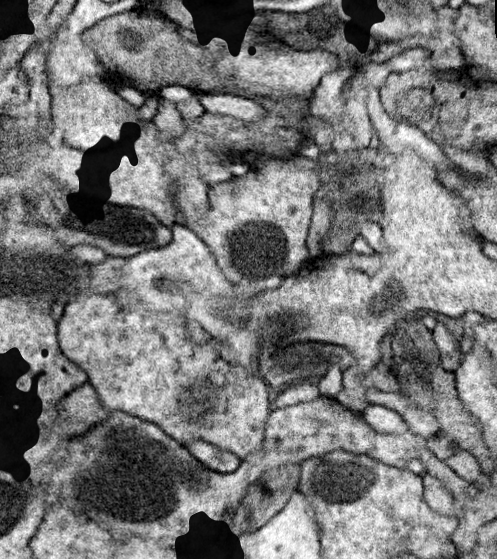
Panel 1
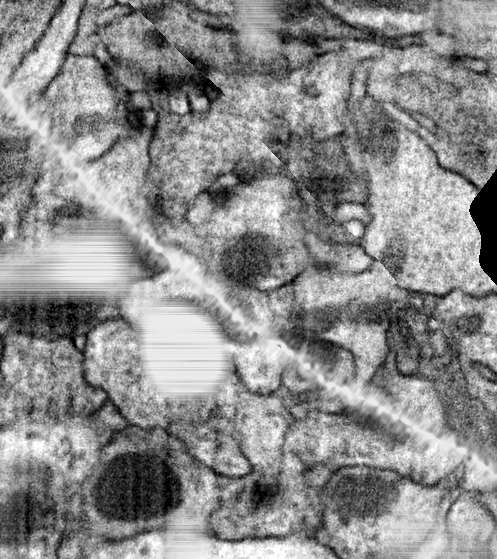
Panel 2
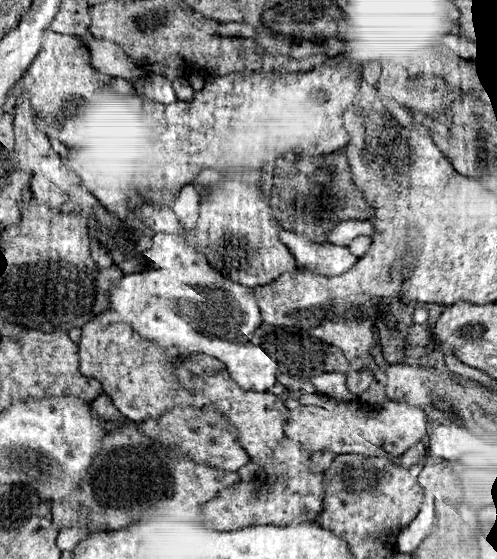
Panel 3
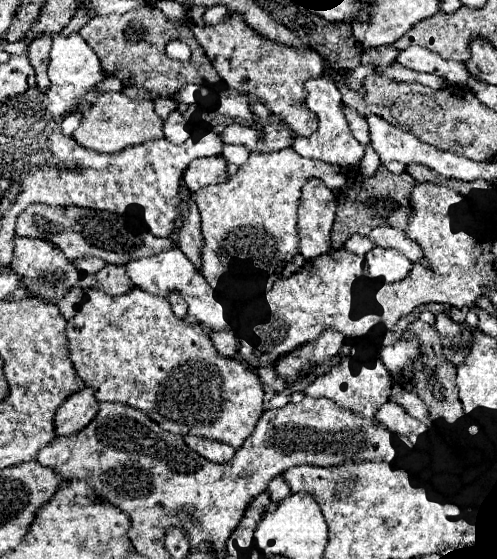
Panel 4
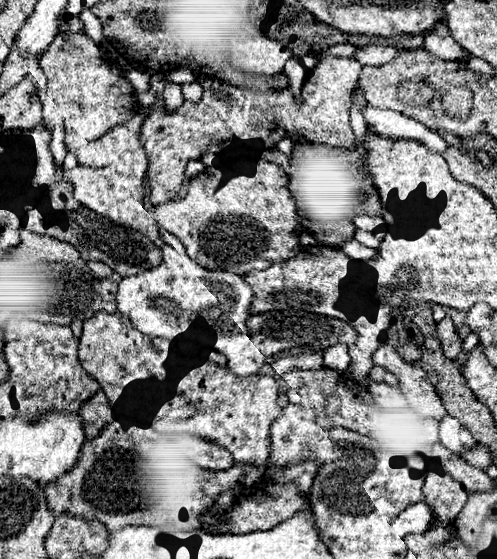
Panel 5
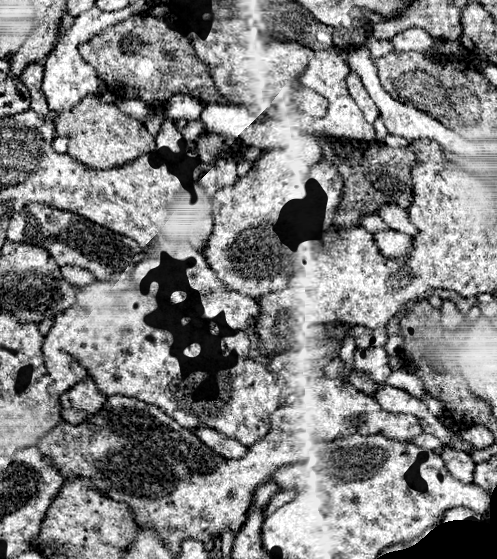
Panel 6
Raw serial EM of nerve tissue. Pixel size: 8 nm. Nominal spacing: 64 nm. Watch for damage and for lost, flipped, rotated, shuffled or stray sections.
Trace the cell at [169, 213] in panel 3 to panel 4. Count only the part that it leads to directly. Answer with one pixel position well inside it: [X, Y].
[250, 224]

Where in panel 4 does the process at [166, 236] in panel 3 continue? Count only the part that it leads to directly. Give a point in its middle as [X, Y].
[170, 271]

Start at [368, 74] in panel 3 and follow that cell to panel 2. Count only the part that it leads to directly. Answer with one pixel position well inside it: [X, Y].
[359, 78]

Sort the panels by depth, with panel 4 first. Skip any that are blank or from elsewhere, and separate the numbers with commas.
4, 6, 1, 5, 2, 3

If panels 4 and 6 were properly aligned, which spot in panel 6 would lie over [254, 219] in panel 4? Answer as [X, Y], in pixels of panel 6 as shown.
[266, 217]

